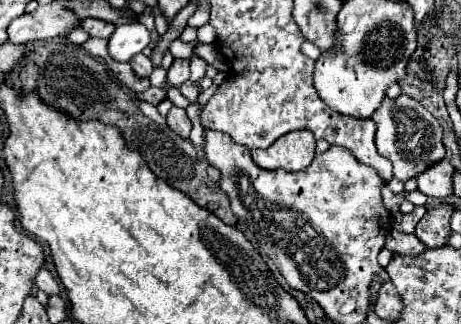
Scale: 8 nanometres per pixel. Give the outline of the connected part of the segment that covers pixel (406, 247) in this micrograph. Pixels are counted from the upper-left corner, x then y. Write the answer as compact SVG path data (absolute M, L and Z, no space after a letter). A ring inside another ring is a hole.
M392 231L386 237L386 249L390 249L396 255L420 255L426 251L426 245L416 235Z

